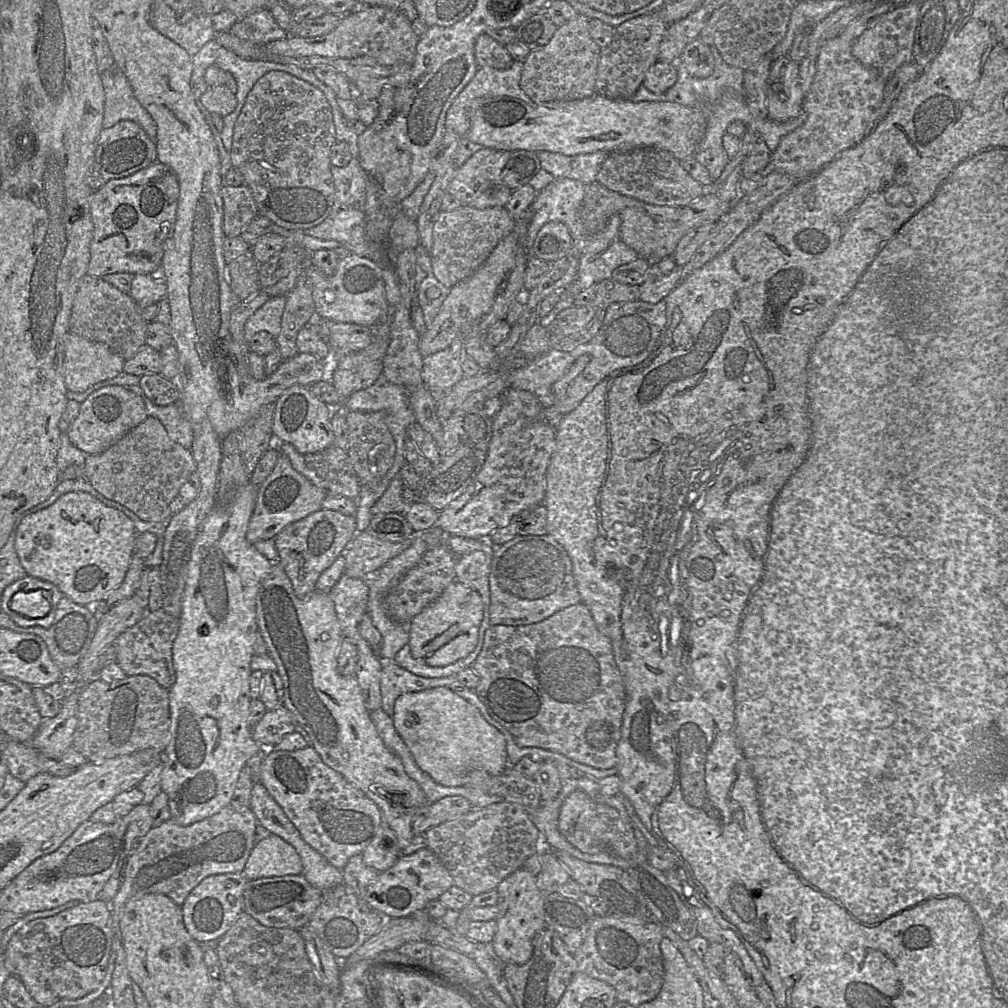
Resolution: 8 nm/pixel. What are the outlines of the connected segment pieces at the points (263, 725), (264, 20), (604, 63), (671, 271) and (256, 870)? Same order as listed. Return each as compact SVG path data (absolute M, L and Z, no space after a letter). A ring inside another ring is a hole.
M283 705L267 710L252 728L252 738L260 746L276 745L282 738L296 729L296 721L291 712Z
M262 9L251 13L244 19L236 21L229 33L239 39L255 44L267 44L271 41L287 37L288 33L282 29L269 9Z
M657 12L646 14L618 26L609 47L600 53L595 94L608 99L628 99L642 84L649 69L659 61L659 48L669 25Z
M671 258L653 262L648 267L643 282L638 285L637 300L655 304L664 298L680 283L681 269Z
M275 834L256 843L247 859L242 875L248 880L298 875L303 870L295 848Z

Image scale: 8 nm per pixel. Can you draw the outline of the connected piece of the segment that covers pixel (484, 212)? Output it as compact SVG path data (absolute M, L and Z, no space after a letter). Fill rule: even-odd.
M460 205L453 211L440 211L433 224L432 245L429 252L435 278L447 288L466 279L513 228L514 220L502 206L478 209Z

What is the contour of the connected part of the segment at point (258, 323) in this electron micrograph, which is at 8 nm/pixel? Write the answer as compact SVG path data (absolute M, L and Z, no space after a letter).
M284 296L271 297L258 308L244 326L245 342L249 343L261 331L270 333L276 339L281 330L285 303Z

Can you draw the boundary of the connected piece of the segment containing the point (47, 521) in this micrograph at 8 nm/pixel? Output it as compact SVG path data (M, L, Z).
M69 492L53 504L24 517L15 529L15 551L26 575L50 582L77 604L94 606L124 580L133 556L137 535L134 524L122 511L106 506L87 492Z

